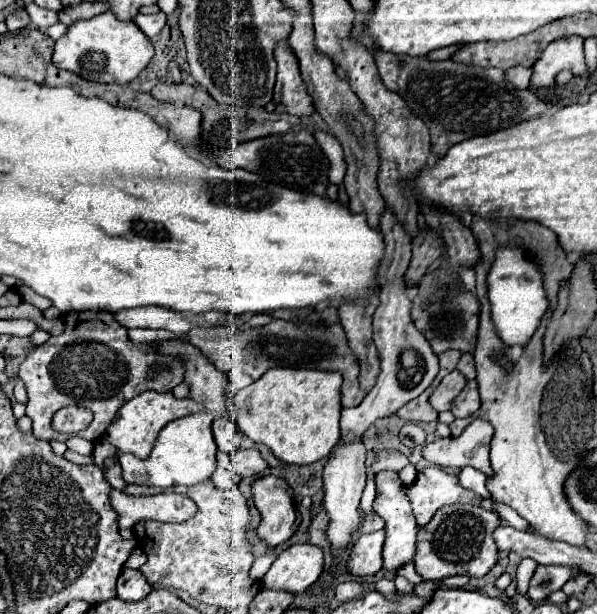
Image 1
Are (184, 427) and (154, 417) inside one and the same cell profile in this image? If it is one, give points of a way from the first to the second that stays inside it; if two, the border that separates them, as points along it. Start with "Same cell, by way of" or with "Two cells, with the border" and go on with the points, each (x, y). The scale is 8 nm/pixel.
Two cells, with the border (119, 454), (130, 453), (138, 458), (146, 459), (154, 447), (160, 430), (168, 422), (205, 411)

